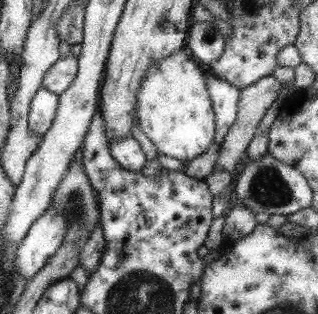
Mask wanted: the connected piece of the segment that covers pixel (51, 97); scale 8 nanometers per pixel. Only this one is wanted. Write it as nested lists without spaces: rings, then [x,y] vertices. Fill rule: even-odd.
[[[38,87],[29,103],[27,131],[30,135],[44,135],[50,128],[57,109],[58,96],[52,91]]]

